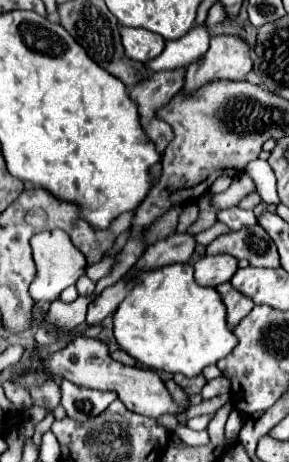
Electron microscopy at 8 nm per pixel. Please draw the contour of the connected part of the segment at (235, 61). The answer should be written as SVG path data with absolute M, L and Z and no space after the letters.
M220 34L210 40L208 52L188 66L184 92L196 92L212 80L244 80L250 70L250 44L240 36Z

